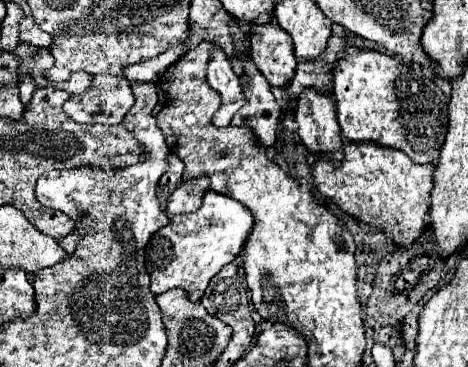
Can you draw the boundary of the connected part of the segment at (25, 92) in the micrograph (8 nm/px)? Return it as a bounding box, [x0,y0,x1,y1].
[18,75,35,106]

